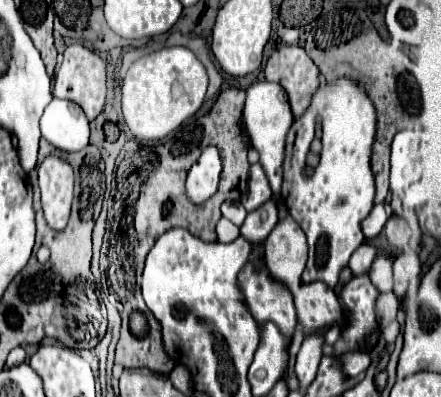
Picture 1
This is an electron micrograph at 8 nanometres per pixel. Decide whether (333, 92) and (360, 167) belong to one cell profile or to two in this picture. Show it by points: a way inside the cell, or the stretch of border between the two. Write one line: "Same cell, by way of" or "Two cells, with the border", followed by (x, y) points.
Same cell, by way of (362, 160)

